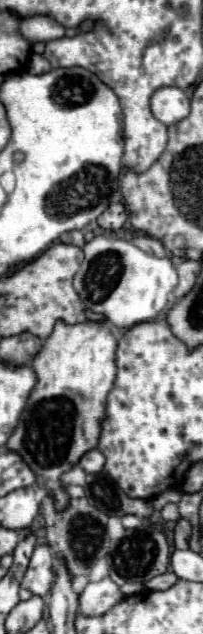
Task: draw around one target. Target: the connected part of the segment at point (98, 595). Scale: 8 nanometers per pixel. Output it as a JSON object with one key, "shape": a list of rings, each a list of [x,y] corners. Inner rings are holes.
{"shape":[[[112,579],[92,581],[86,585],[84,595],[80,595],[80,611],[84,615],[102,615],[118,601],[124,599],[124,593]]]}

